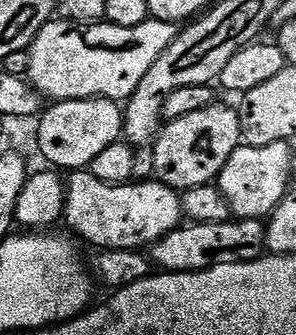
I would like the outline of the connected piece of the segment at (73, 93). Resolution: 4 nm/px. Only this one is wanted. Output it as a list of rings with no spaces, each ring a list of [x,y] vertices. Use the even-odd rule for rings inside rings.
[[[58,17],[37,33],[29,48],[31,60],[26,78],[40,95],[51,101],[65,99],[131,98],[153,61],[169,49],[177,34],[174,23],[148,17],[141,25],[122,27],[109,22],[70,23]]]

